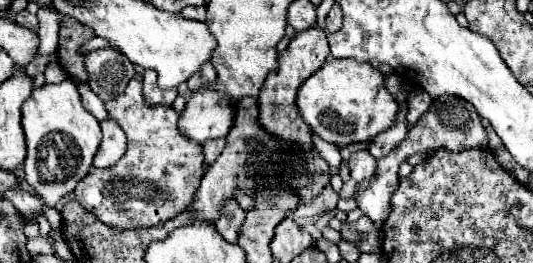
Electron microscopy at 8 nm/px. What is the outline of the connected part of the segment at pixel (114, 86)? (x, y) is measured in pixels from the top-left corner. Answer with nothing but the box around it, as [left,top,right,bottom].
[86,48,134,102]

